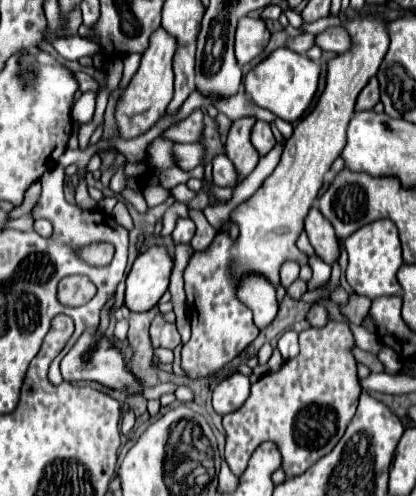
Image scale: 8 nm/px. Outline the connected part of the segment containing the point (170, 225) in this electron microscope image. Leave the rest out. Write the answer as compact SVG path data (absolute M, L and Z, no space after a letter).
M173 204L168 208L162 218L162 230L160 236L167 236L172 233L175 228L177 218L188 218L188 207L186 204Z

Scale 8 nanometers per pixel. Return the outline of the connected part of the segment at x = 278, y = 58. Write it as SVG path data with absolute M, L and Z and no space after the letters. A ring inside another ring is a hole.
M277 48L269 58L265 58L245 76L245 90L257 106L271 110L277 118L283 118L287 122L297 122L311 106L317 94L319 76L321 76L321 66L317 62L289 48Z

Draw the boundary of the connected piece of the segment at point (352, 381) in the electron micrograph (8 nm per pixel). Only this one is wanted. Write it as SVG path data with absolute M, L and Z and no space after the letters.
M327 322L321 328L307 328L299 334L299 346L301 352L297 358L287 360L277 374L267 374L259 378L259 382L251 386L251 396L247 398L247 402L237 412L223 416L223 428L227 434L225 460L235 476L241 476L245 472L251 454L261 442L277 444L283 460L281 468L287 478L303 474L307 468L311 468L317 460L321 460L335 448L357 410L361 384L357 376L357 360L353 356L355 338L349 326L341 322Z

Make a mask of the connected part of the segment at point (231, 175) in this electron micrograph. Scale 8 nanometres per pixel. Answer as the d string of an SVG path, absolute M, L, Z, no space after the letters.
M217 156L213 160L213 182L220 187L234 188L237 185L239 174L227 156Z

